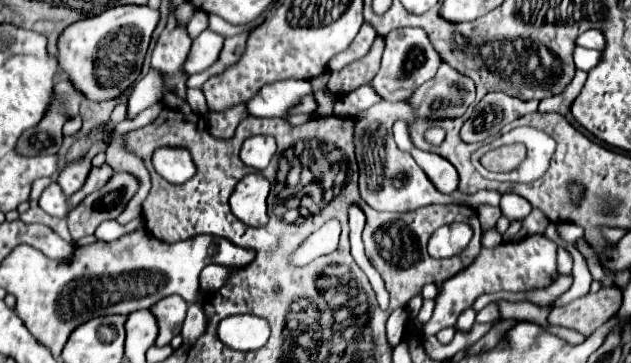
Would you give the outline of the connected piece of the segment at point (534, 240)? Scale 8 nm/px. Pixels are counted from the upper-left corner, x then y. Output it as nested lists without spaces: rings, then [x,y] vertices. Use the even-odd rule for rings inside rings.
[[[531,235],[521,241],[501,243],[493,249],[481,249],[479,257],[475,257],[475,261],[467,269],[459,271],[455,277],[447,279],[441,285],[441,293],[435,299],[435,313],[429,319],[429,323],[423,325],[423,333],[435,335],[443,327],[453,327],[463,309],[471,307],[473,301],[483,293],[497,293],[497,285],[499,289],[513,293],[551,285],[559,277],[555,263],[557,263],[557,245],[545,235]],[[497,271],[503,271],[499,275],[499,281],[497,281]]]

